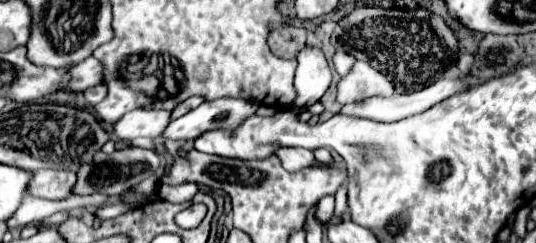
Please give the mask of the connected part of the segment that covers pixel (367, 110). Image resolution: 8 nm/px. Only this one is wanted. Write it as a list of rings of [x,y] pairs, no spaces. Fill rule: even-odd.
[[[460,77],[440,79],[422,91],[402,93],[402,95],[392,95],[392,97],[370,97],[360,103],[344,105],[340,113],[352,115],[352,117],[364,117],[372,121],[382,121],[382,123],[394,123],[394,121],[412,117],[416,113],[422,113],[434,107],[436,103],[444,101],[446,97],[462,93],[470,87],[472,85]]]

